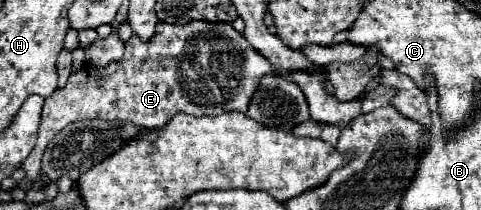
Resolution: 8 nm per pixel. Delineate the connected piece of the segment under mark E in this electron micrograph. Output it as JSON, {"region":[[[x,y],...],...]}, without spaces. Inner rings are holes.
{"region":[[[159,22],[149,42],[133,36],[125,44],[125,58],[121,62],[105,68],[83,66],[69,76],[65,88],[45,98],[37,146],[21,168],[29,180],[45,180],[41,174],[43,150],[71,122],[101,118],[131,122],[151,130],[165,126],[177,112],[191,116],[215,116],[231,110],[245,112],[265,74],[275,74],[271,64],[229,22],[189,22],[185,26]]]}

